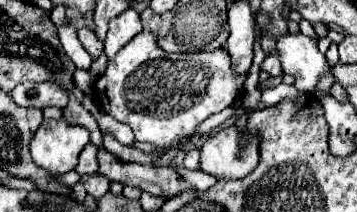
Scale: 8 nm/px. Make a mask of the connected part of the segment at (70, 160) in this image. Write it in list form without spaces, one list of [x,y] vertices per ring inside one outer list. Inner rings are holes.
[[[45,119],[31,141],[31,155],[37,167],[51,175],[75,169],[81,149],[89,143],[89,131],[69,125],[65,119]]]

